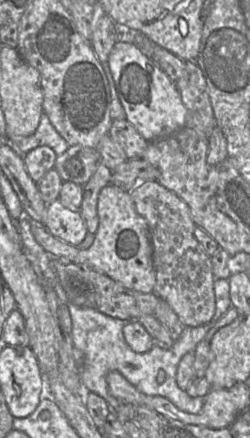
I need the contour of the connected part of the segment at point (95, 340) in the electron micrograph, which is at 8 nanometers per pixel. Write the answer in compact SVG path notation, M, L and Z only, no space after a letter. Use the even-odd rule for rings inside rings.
M215 279L214 281L214 295L215 295L215 312L214 315L212 317L212 319L206 323L205 325L202 326L198 326L198 327L185 327L183 333L180 335L180 337L173 343L173 345L168 348L168 349L162 349L159 347L153 347L152 349L150 349L147 352L144 353L137 353L134 352L130 346L127 344L127 342L124 339L124 335L123 335L123 327L125 326L125 324L127 323L126 321L123 321L121 319L118 318L114 318L108 315L105 315L101 312L99 312L96 308L79 308L75 305L68 305L69 306L69 310L70 310L70 314L71 314L71 320L72 320L72 340L73 340L73 346L75 349L80 350L81 352L83 352L84 356L85 356L85 362L84 362L84 366L81 370L81 380L84 383L84 385L89 389L90 393L95 393L98 394L99 396L101 396L102 398L104 398L105 400L107 400L107 402L109 403L110 407L111 407L111 411L112 411L112 416L116 417L116 408L120 405L120 404L125 404L125 403L119 403L114 397L113 395L111 395L109 393L108 390L108 385L107 385L107 380L106 380L106 376L110 371L118 371L120 372L133 386L135 386L137 388L138 391L146 394L146 395L150 395L150 396L162 396L166 399L168 399L170 402L172 402L179 410L187 412L187 413L191 413L191 414L198 414L200 413L200 411L203 408L204 405L204 401L205 401L205 396L197 396L197 397L191 397L190 395L188 395L184 390L182 390L176 382L176 372L177 372L177 366L180 362L180 360L182 359L182 357L187 354L190 353L194 350L194 348L205 338L207 332L210 330L210 328L225 314L225 312L231 307L231 300L230 300L230 294L229 294L229 281L225 280L225 279Z

